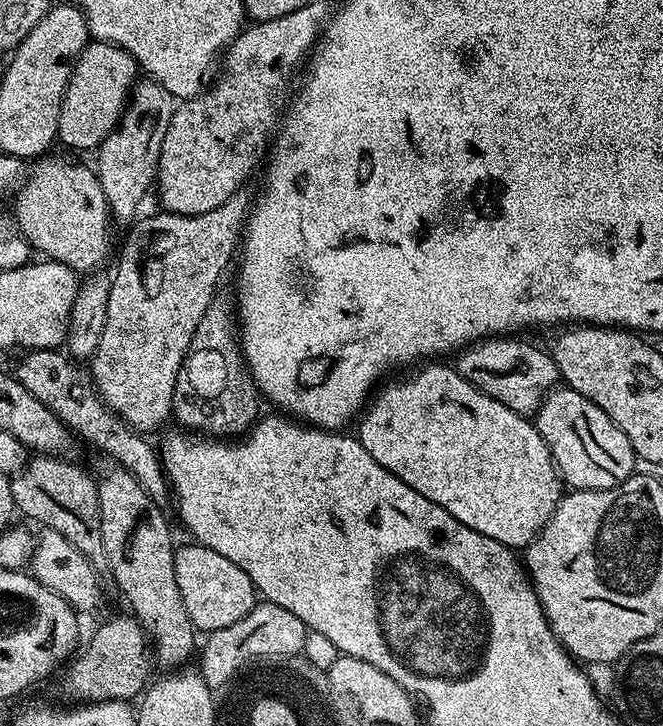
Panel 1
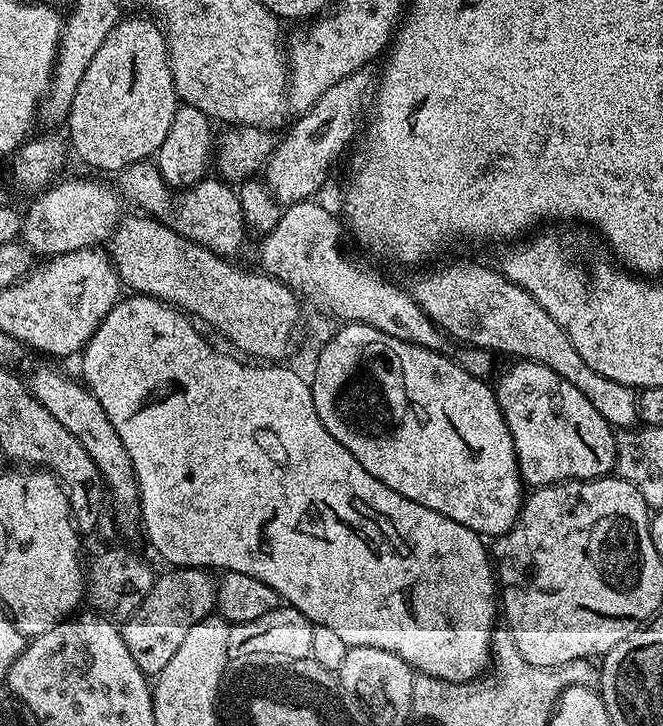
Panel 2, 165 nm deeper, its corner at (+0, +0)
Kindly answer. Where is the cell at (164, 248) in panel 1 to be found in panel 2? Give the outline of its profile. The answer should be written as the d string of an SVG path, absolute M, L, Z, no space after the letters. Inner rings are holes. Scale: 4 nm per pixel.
M366 67L354 70L354 74L346 74L342 82L330 86L330 90L314 102L312 109L297 119L300 121L284 137L281 135L277 139L276 148L262 169L262 179L281 205L297 204L317 195L316 191L328 176L332 159L343 150L344 144L355 138L356 119L365 115L364 104L373 103L378 76L372 71L371 67Z

